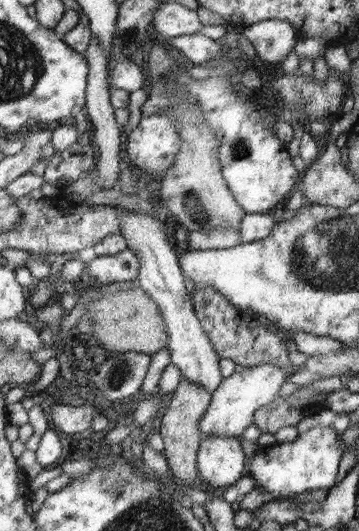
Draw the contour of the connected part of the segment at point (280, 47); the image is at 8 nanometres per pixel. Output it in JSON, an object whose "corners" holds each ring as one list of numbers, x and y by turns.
{"corners":[[284,19,258,21,242,29,265,65,279,65,294,50,296,29]]}

